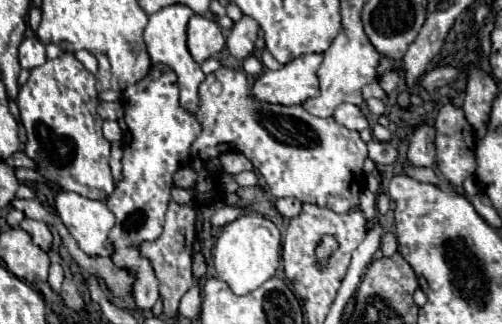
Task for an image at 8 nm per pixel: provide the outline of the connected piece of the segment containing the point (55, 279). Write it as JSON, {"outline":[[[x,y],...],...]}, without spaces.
{"outline":[[[53,263],[49,269],[49,285],[55,293],[61,291],[61,283],[63,283],[63,269],[59,263]]]}

